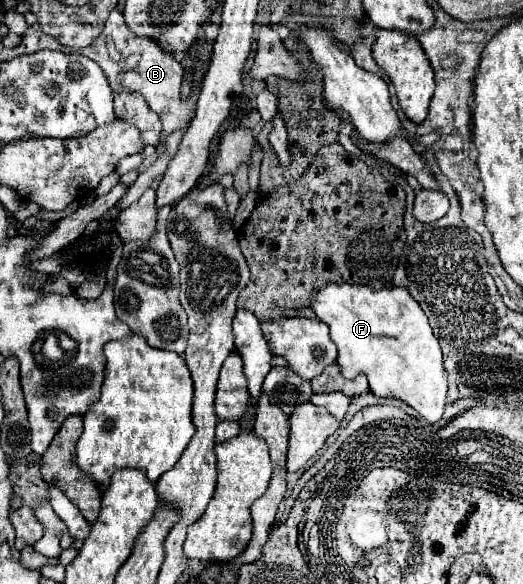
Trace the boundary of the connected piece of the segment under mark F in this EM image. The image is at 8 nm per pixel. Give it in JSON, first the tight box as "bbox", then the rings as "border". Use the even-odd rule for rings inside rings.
{"bbox":[312,284,448,424],"border":[[[328,284],[324,290],[318,290],[318,294],[314,294],[312,310],[322,322],[330,326],[332,342],[338,348],[336,362],[348,380],[364,372],[368,376],[370,390],[376,396],[392,396],[406,402],[428,424],[436,424],[442,418],[446,404],[446,390],[448,390],[448,378],[442,364],[442,350],[438,338],[434,336],[428,324],[424,310],[404,288],[384,288],[374,292],[366,286],[356,286],[356,284]]]}

